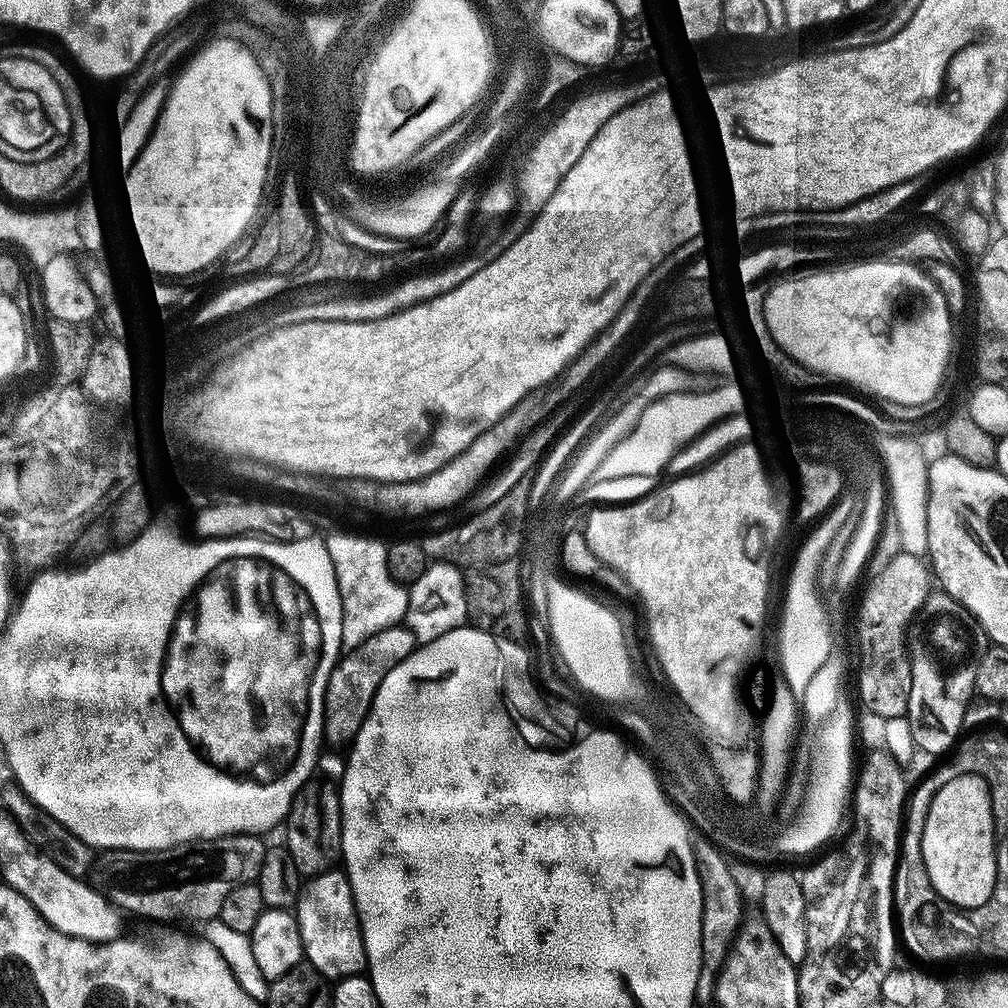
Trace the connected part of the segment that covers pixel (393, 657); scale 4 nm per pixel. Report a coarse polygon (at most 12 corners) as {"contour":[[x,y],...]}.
{"contour":[[387,628],[331,665],[324,740],[351,745],[382,678],[417,646]]}

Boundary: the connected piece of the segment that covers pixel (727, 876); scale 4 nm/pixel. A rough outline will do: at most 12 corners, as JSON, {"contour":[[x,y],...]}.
{"contour":[[692,840],[702,886],[702,954],[696,999],[742,923],[740,884],[711,840]]}

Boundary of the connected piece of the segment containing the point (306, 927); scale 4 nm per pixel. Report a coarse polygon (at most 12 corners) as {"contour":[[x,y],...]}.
{"contour":[[343,871],[311,877],[294,911],[304,960],[325,980],[368,959]]}

